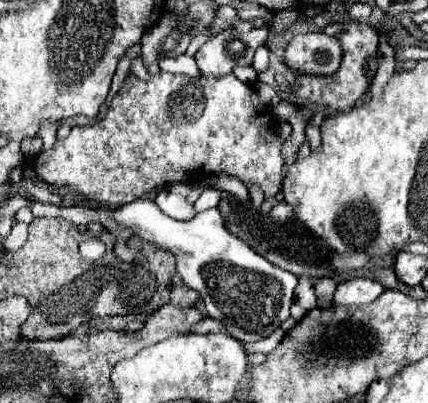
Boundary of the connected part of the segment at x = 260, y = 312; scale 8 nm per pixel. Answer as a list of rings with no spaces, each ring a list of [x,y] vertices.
[[[137,199],[115,209],[113,217],[119,225],[131,229],[141,239],[169,249],[177,257],[181,279],[203,297],[209,317],[221,321],[227,333],[241,343],[265,339],[289,319],[297,277],[271,265],[247,243],[231,235],[217,209],[197,213],[191,221],[175,221],[161,213],[151,199]]]

